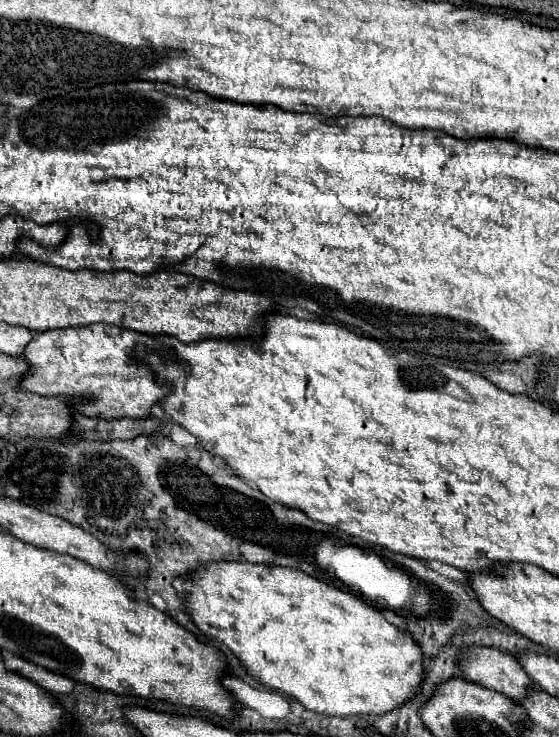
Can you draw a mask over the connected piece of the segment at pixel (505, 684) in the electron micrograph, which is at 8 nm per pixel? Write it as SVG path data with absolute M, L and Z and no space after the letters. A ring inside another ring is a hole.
M466 648L460 670L466 680L502 692L516 702L526 698L528 688L534 686L520 662L496 648Z

